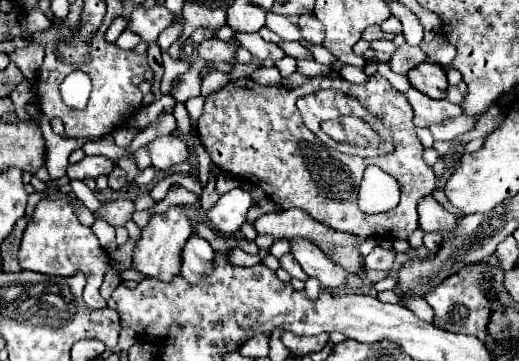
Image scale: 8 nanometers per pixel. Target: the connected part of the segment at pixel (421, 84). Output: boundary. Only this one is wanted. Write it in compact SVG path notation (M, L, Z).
M422 62L420 66L412 68L408 72L410 84L420 90L422 94L430 96L430 98L446 98L446 90L448 90L448 80L446 80L446 70L436 64L436 62Z

